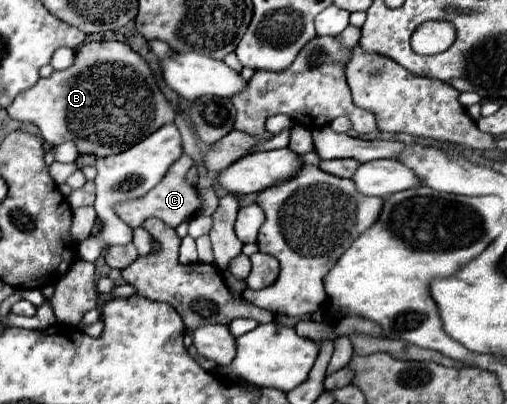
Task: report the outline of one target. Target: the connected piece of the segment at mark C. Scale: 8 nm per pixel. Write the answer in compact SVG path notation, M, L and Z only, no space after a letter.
M183 155L179 161L175 161L175 165L171 165L171 169L167 171L165 179L155 187L151 189L147 195L143 197L137 197L137 199L129 199L129 201L121 201L117 203L113 209L115 213L133 229L141 227L141 223L147 219L147 217L159 217L163 219L167 225L171 227L179 227L183 221L191 219L191 217L197 217L199 209L201 209L201 197L195 189L195 185L187 183L187 171L193 167L193 159L189 155Z

